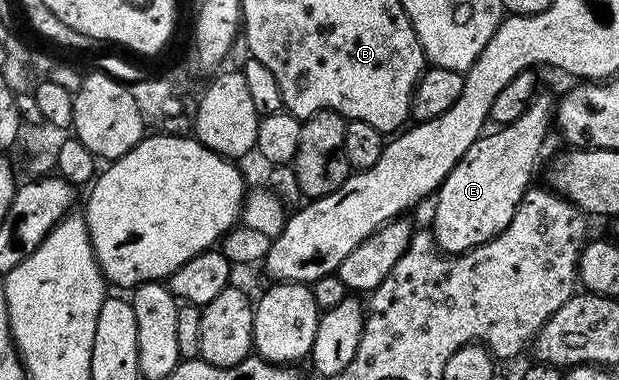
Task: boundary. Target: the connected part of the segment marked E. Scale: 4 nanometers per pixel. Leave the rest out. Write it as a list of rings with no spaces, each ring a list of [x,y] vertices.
[[[545,91],[539,92],[535,96],[534,100],[531,101],[528,108],[517,117],[514,122],[510,125],[504,125],[495,128],[493,131],[495,133],[490,133],[491,131],[483,132],[481,137],[476,139],[476,143],[472,143],[472,147],[468,147],[468,151],[462,156],[462,162],[455,167],[453,171],[448,174],[444,179],[444,183],[439,187],[436,194],[436,200],[438,202],[434,205],[434,226],[432,226],[432,232],[434,235],[434,243],[442,250],[443,253],[447,255],[457,255],[460,253],[465,253],[467,249],[475,249],[480,247],[484,243],[488,243],[496,235],[500,235],[500,231],[504,231],[508,227],[508,223],[512,223],[512,215],[514,210],[518,208],[519,203],[522,201],[523,195],[526,194],[526,190],[531,188],[532,182],[530,181],[534,177],[534,168],[538,165],[538,152],[542,149],[542,144],[546,141],[546,132],[552,129],[552,101],[550,105],[550,97]]]

